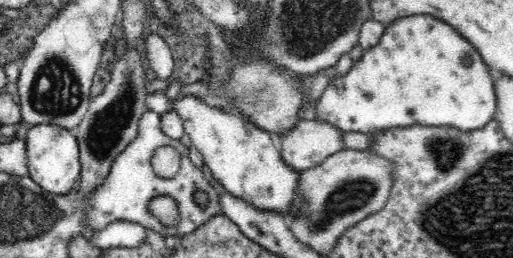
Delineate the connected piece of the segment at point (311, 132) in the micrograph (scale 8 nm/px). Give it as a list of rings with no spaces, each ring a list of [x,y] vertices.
[[[300,119],[294,130],[282,137],[282,158],[298,171],[318,166],[331,154],[345,148],[344,134],[325,120]]]

